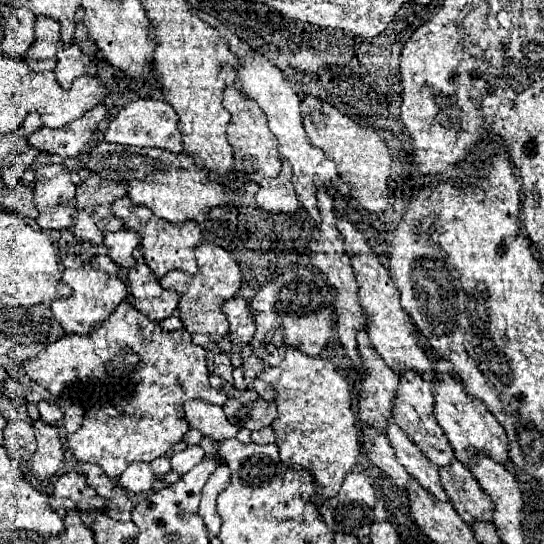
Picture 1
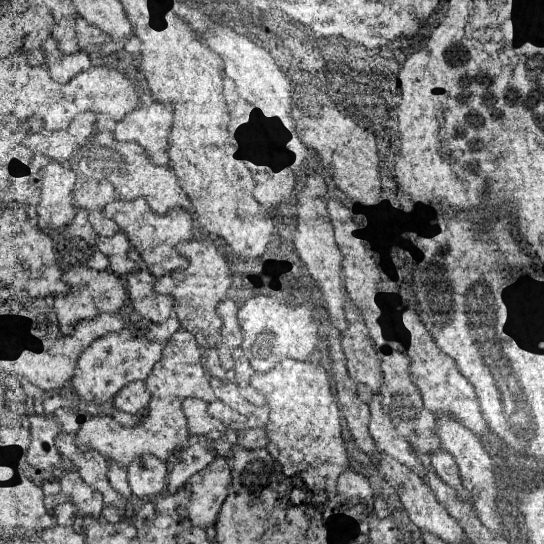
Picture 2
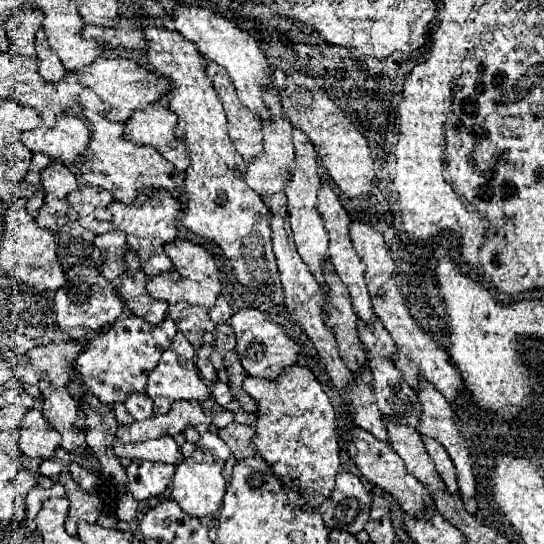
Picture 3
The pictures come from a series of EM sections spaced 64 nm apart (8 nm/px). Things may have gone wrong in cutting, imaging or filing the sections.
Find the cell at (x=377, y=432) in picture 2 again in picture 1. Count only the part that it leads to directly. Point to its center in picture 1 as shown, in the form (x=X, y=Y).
(x=409, y=455)

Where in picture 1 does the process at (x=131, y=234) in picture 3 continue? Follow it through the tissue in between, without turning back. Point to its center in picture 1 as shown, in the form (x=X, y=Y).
(x=167, y=246)

